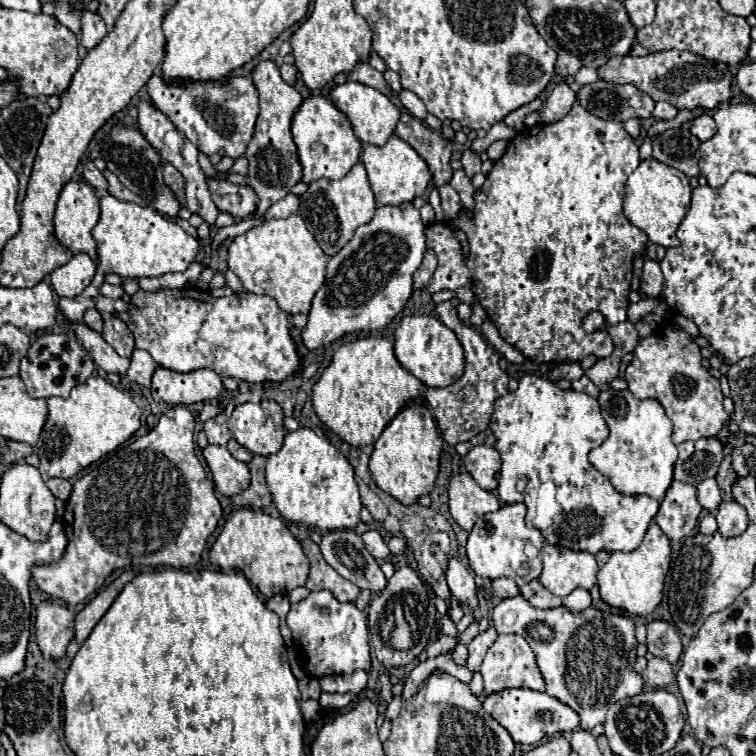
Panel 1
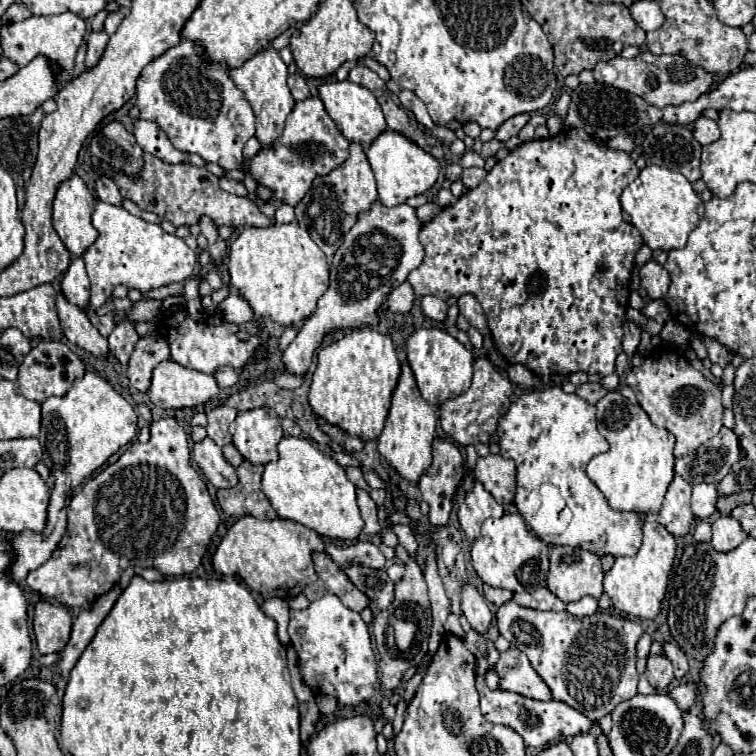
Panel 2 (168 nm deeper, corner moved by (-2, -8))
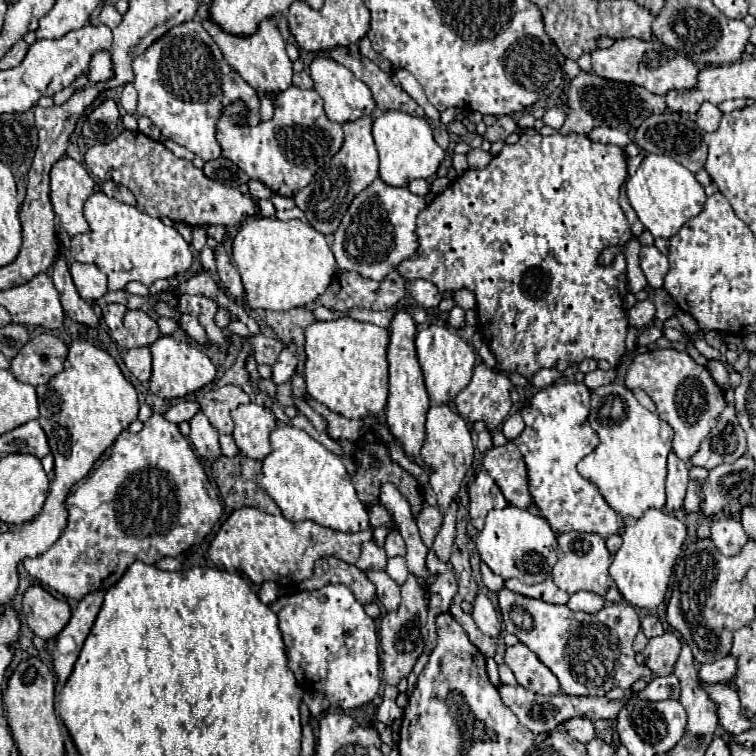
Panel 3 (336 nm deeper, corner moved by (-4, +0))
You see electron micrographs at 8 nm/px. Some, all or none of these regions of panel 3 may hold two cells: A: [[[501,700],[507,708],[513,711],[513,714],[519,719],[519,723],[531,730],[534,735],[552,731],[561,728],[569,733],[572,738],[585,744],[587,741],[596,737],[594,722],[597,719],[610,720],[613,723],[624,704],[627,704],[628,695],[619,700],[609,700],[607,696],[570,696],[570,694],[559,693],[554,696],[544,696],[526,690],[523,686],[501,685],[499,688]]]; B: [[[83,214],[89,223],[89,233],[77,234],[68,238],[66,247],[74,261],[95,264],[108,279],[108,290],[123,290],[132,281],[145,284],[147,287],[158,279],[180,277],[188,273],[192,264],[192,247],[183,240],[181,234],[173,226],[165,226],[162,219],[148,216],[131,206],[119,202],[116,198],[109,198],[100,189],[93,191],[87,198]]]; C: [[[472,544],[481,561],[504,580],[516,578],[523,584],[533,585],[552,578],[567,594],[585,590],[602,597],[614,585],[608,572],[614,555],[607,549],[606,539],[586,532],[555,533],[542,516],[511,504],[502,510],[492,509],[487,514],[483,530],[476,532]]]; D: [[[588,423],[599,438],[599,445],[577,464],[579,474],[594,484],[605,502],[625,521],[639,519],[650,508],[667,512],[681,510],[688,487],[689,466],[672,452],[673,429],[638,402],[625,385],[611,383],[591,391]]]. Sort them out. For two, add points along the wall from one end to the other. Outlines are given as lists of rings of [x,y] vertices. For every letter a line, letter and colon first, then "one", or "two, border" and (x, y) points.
A: two, border (593, 723), (587, 717), (571, 717), (561, 727)
B: one
C: two, border (558, 534), (556, 537), (557, 558), (551, 571), (552, 577)
D: two, border (671, 450), (667, 454), (666, 461), (664, 508)

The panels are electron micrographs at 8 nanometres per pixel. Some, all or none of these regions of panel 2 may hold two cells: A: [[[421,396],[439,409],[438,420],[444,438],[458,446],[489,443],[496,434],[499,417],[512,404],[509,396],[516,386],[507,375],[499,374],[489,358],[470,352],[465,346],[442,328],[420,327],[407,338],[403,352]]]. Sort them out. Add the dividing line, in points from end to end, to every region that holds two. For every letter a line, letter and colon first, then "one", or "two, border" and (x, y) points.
A: two, border (475, 355), (472, 362), (473, 373), (470, 385), (464, 391), (445, 399), (436, 406)

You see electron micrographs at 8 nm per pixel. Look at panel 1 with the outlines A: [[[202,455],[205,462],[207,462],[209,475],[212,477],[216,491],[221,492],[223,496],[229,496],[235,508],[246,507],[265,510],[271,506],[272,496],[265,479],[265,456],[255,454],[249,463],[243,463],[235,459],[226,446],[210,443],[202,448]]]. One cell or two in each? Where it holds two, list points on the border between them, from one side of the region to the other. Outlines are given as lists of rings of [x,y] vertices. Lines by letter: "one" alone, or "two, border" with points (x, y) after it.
A: two, border (246, 463), (250, 475), (248, 485), (243, 491), (229, 496)

